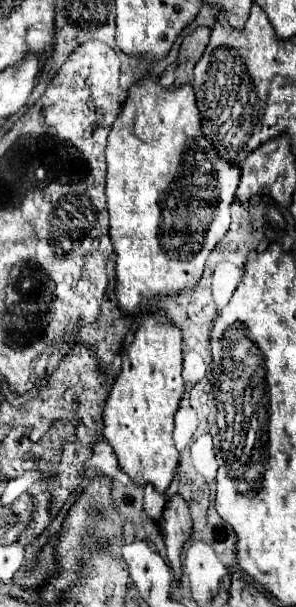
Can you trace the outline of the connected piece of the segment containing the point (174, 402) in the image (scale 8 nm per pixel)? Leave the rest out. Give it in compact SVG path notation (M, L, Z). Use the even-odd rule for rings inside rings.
M148 318L136 330L134 342L120 352L122 372L116 378L108 402L104 406L102 436L112 446L120 470L138 486L154 486L166 494L174 470L178 466L178 450L174 446L174 414L180 406L182 382L182 334L174 324L160 324Z

